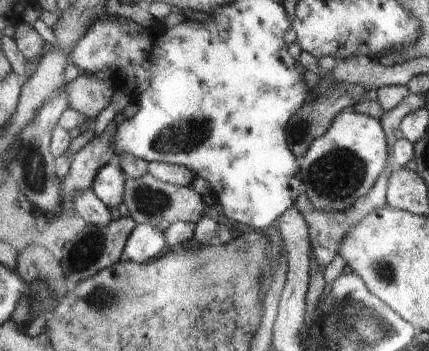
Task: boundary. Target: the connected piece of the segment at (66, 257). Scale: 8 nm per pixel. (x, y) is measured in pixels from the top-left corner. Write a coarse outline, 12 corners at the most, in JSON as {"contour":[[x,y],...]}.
{"contour":[[130,216],[88,224],[65,243],[70,286],[123,260]]}

